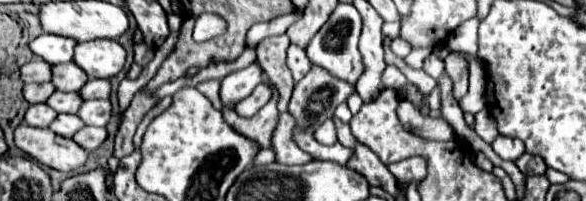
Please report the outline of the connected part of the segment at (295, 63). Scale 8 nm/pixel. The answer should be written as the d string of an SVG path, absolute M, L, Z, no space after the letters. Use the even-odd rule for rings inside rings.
M289 46L287 66L293 70L293 80L299 81L311 70L311 62L305 58L305 52L299 46Z

